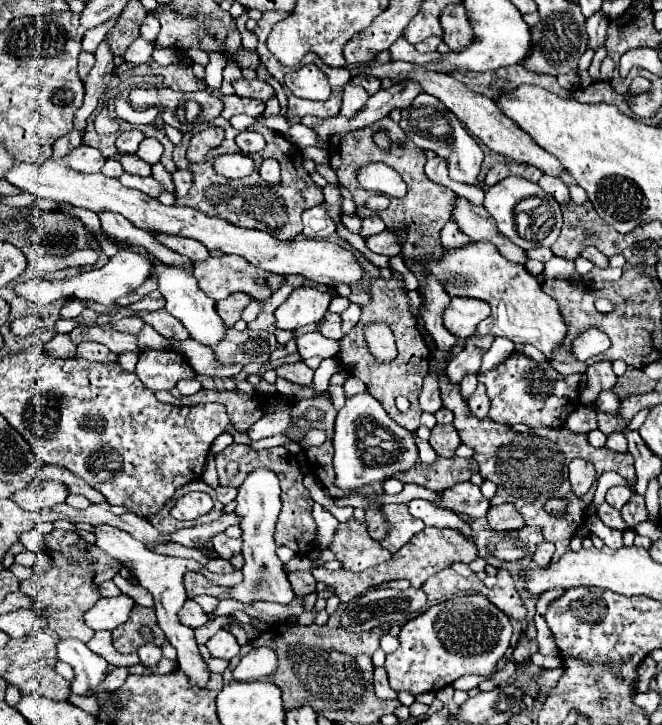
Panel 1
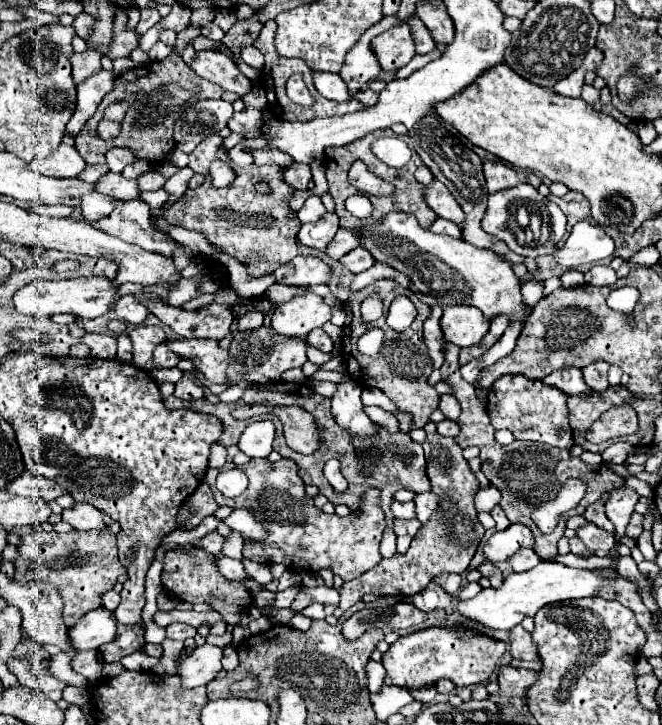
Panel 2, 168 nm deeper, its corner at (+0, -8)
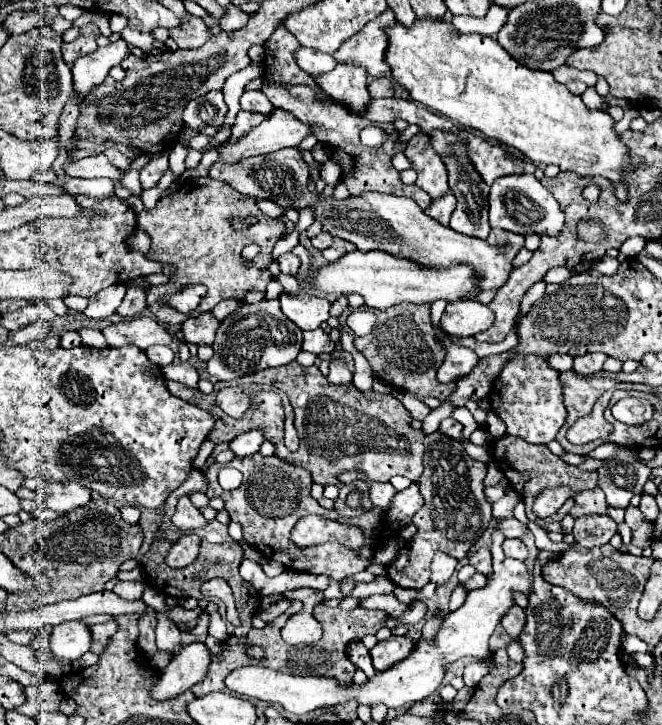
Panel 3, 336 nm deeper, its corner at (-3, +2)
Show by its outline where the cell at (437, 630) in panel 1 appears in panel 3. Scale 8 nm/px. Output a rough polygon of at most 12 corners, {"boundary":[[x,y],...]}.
{"boundary":[[391,635],[371,649],[377,671],[397,665],[413,651],[409,635]]}

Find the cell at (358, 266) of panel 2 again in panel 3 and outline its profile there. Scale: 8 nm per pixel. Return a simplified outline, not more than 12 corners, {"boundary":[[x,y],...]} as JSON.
{"boundary":[[335,239],[323,251],[327,261],[339,261],[345,253],[355,251],[355,245],[345,239]]}

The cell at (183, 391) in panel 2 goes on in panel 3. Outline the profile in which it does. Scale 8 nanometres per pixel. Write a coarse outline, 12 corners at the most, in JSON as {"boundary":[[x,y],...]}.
{"boundary":[[181,361],[163,367],[167,379],[195,389],[195,367]]}

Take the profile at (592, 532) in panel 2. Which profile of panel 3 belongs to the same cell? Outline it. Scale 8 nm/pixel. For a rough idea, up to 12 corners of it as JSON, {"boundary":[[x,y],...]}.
{"boundary":[[609,515],[575,519],[581,547],[601,547],[617,533]]}

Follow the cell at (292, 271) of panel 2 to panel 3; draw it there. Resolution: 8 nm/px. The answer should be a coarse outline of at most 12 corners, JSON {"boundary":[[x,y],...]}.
{"boundary":[[295,253],[281,255],[277,263],[287,275],[295,275],[301,259]]}

